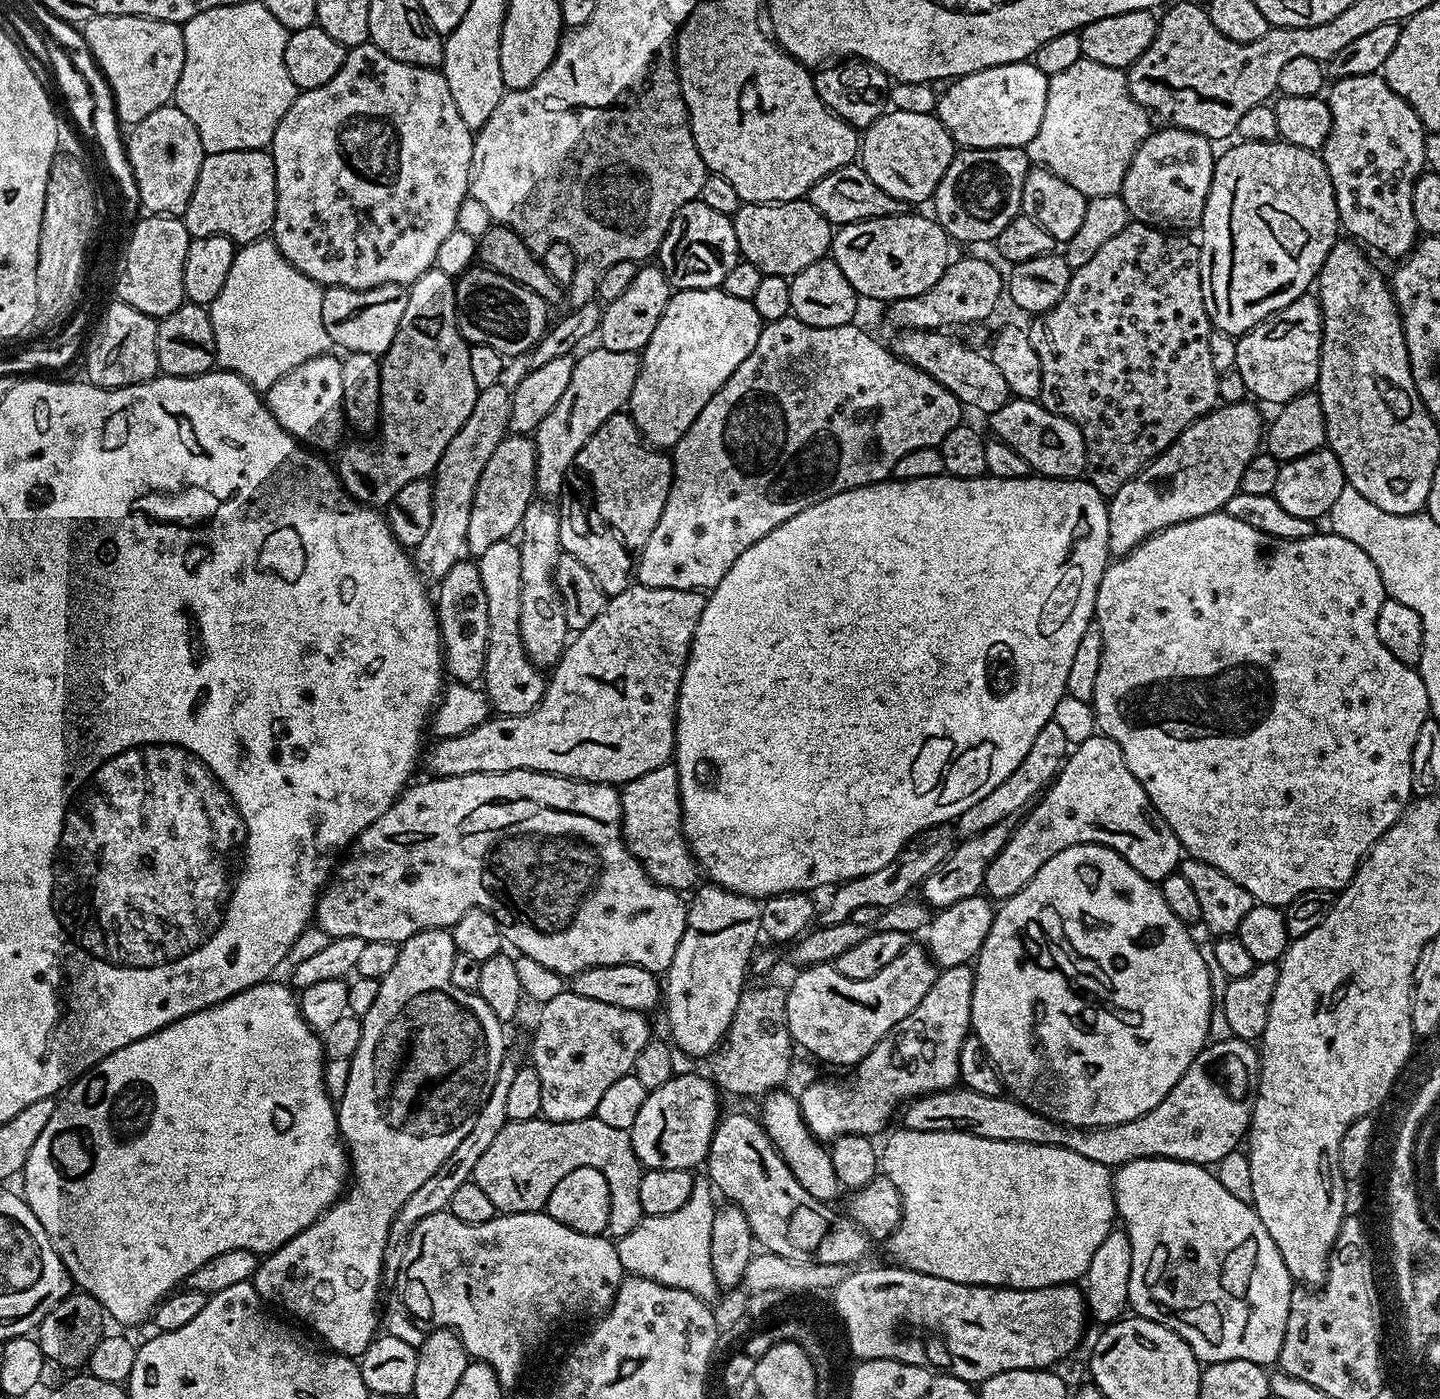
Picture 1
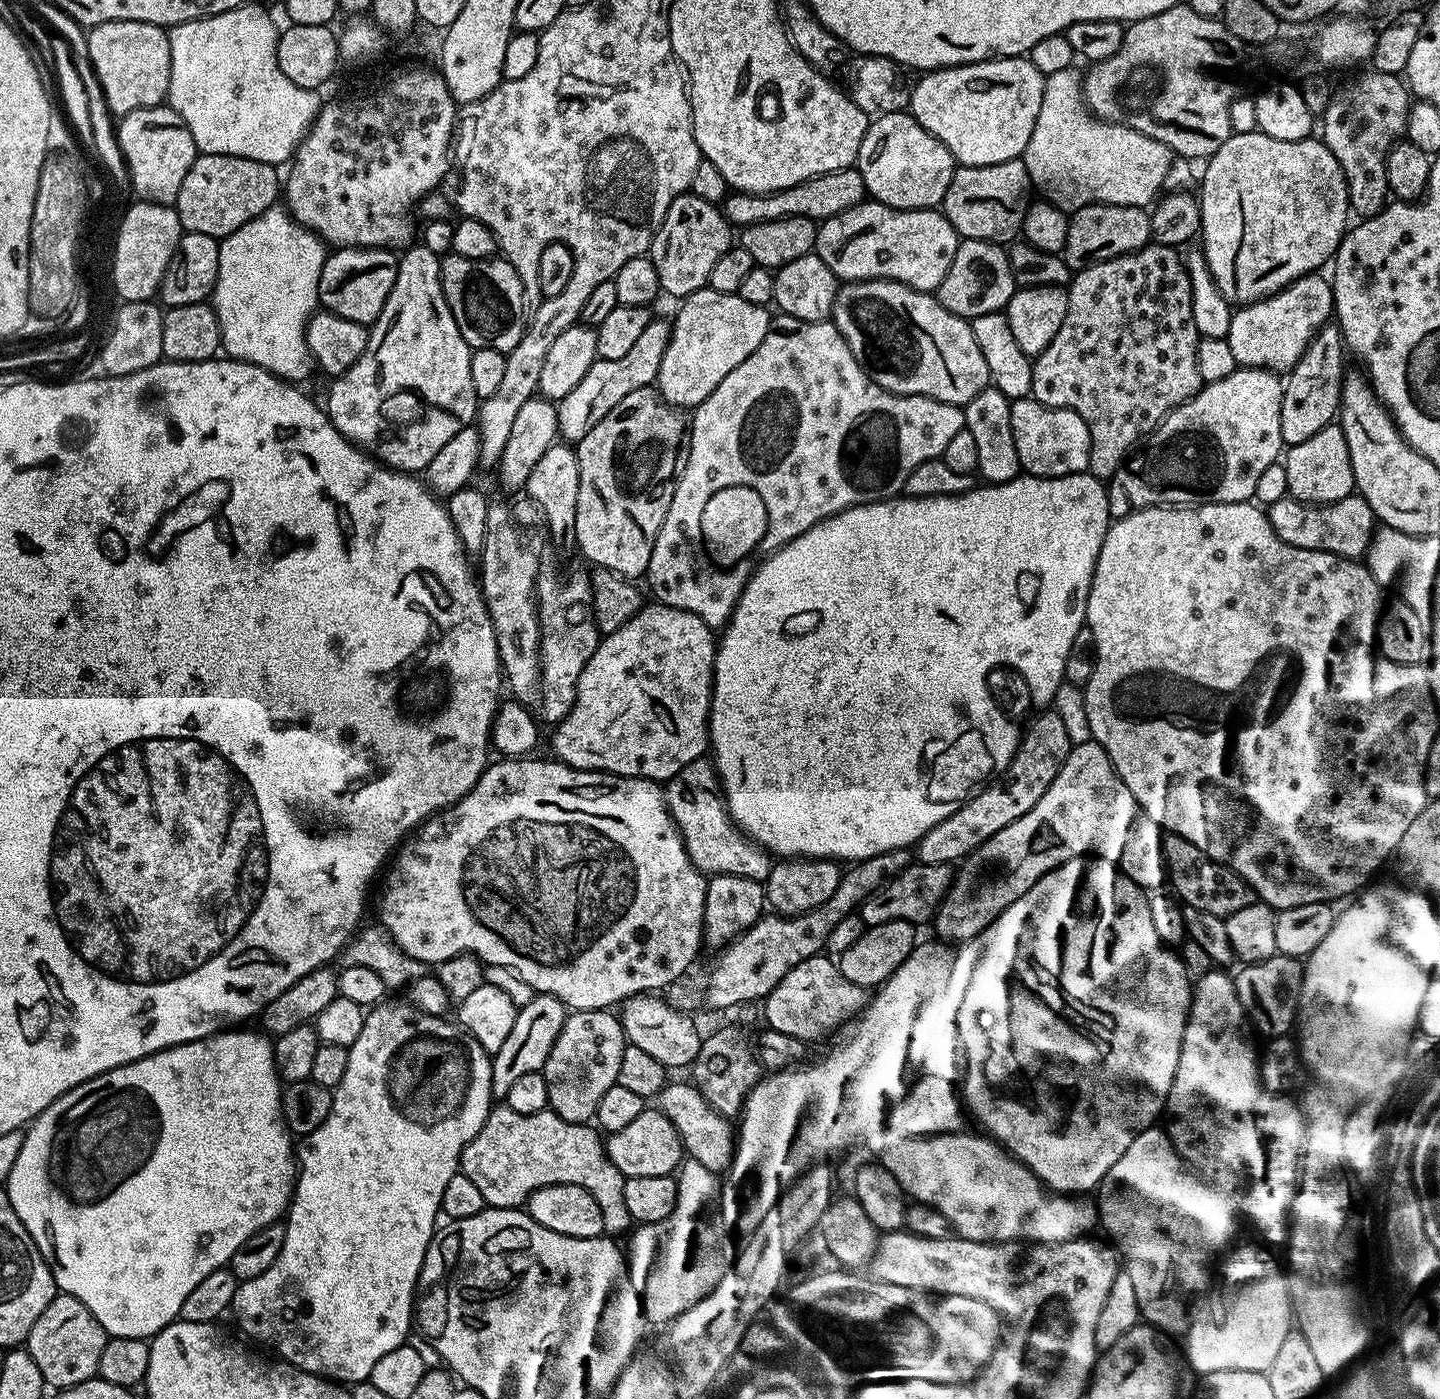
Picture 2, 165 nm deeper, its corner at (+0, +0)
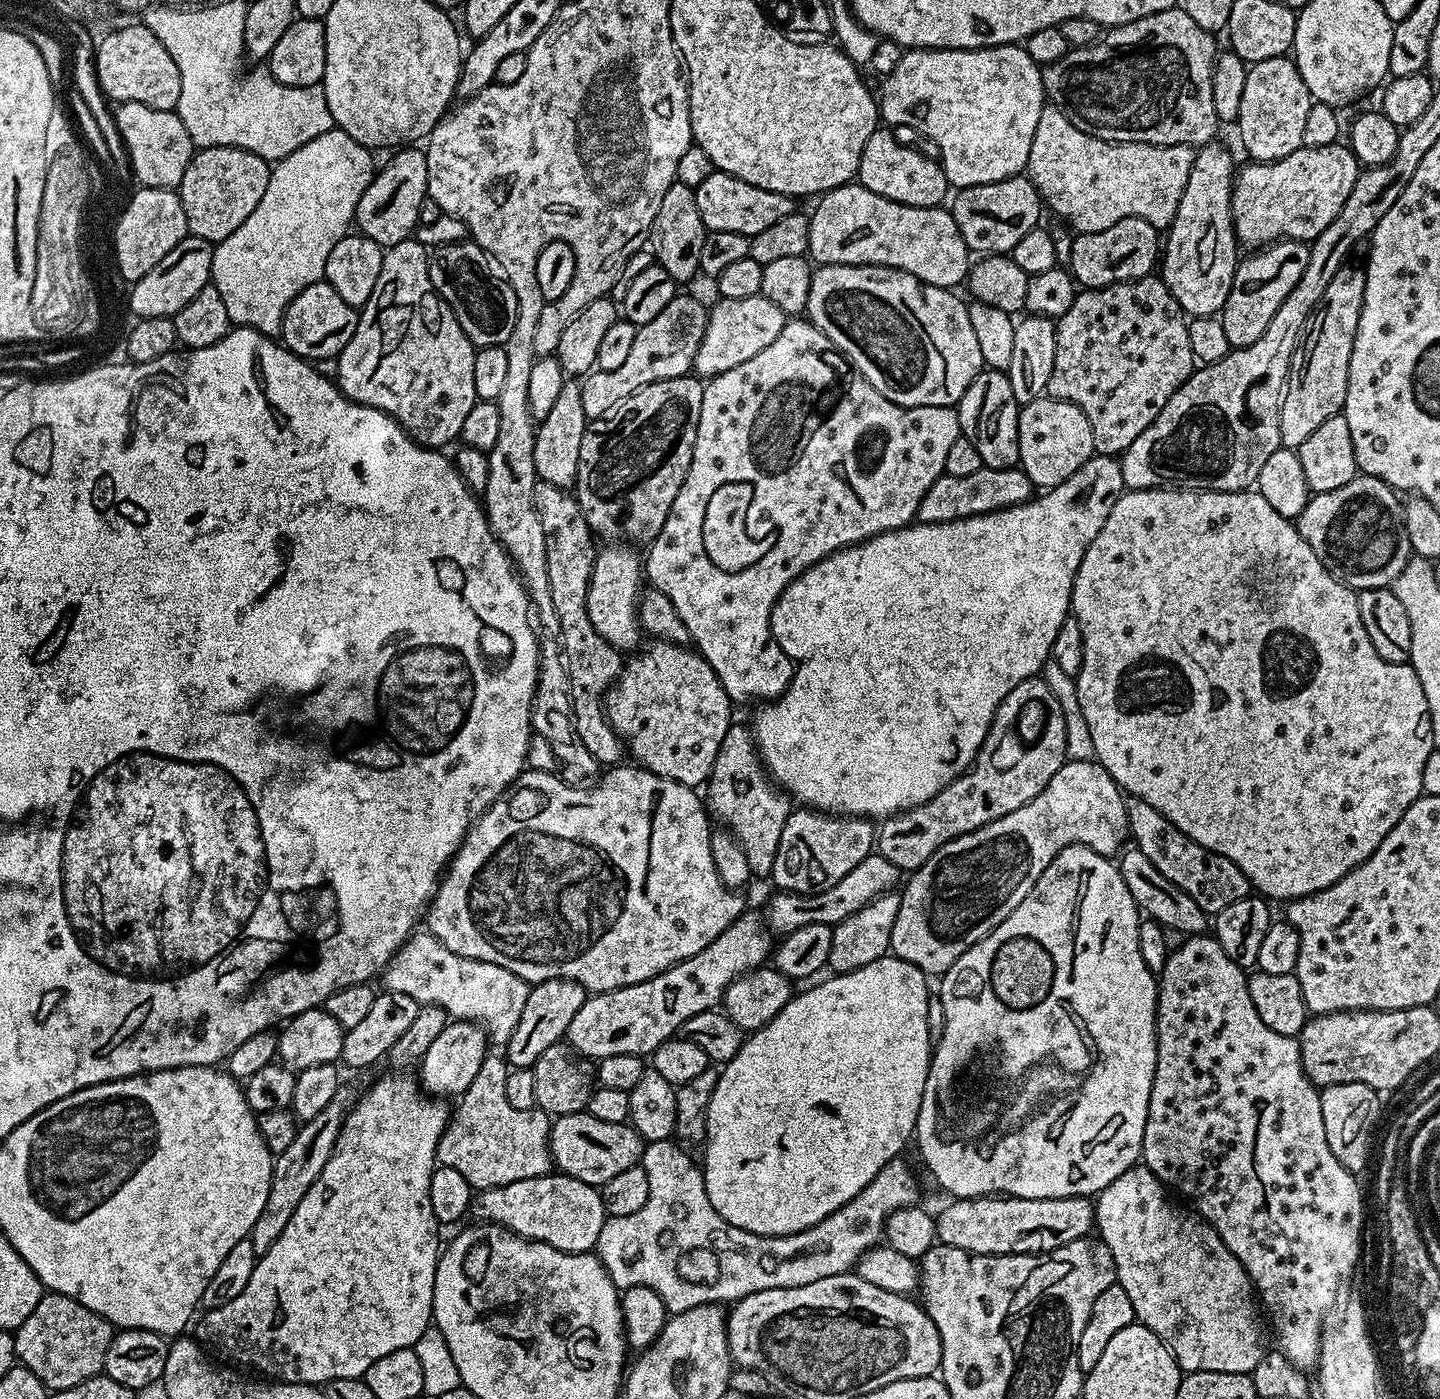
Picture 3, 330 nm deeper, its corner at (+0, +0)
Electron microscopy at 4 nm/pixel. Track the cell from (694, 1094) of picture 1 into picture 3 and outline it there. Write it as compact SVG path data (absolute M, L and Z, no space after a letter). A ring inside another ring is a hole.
M587 1110L557 1116L552 1120L552 1130L548 1134L548 1149L552 1152L552 1163L565 1176L572 1176L593 1186L610 1182L622 1170L630 1170L641 1163L644 1141L632 1129L631 1123L601 1122Z

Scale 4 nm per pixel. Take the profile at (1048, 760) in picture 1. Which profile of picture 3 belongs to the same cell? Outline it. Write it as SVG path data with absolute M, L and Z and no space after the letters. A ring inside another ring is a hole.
M1033 678L1031 680L1023 680L1018 686L1014 686L1014 690L1010 690L1010 694L1006 694L1006 698L996 708L996 713L992 719L990 730L986 734L986 738L982 742L982 746L978 750L976 760L972 763L972 767L959 776L954 782L950 782L950 786L943 788L941 792L934 798L930 798L925 804L919 804L917 808L911 808L905 812L899 812L896 816L889 816L883 821L884 824L878 828L878 852L879 855L885 856L895 868L903 870L905 873L911 874L917 868L921 868L928 861L930 854L934 854L934 850L938 850L946 842L950 842L954 838L958 838L967 832L978 830L982 826L986 826L990 822L994 822L998 818L1002 818L1006 814L1010 814L1014 810L1018 810L1018 806L1022 806L1026 802L1030 802L1041 792L1046 786L1046 782L1050 782L1050 778L1054 778L1054 774L1058 774L1058 770L1066 763L1066 722L1063 720L1062 707L1058 704L1058 699L1050 692L1050 687L1041 678Z

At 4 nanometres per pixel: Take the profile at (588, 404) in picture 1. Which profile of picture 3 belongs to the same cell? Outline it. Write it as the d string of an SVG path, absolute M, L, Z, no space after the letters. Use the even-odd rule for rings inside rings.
M677 294L672 301L666 303L662 312L653 321L639 325L636 337L630 349L630 355L618 366L618 370L593 370L583 377L582 408L586 410L589 420L597 420L614 411L630 394L642 390L642 386L650 386L654 382L662 382L670 378L687 376L693 371L692 363L698 354L698 346L702 346L702 338L706 334L710 308L693 299L687 294Z

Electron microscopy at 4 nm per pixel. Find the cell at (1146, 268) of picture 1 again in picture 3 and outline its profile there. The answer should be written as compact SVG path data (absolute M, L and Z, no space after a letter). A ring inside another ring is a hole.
M1156 274L1143 276L1141 280L1127 280L1121 284L1111 284L1105 288L1077 291L1070 310L1066 310L1066 314L1062 314L1056 320L1056 341L1058 350L1054 350L1054 370L1050 374L1047 395L1053 396L1056 400L1070 402L1074 406L1078 406L1078 410L1082 410L1082 414L1086 414L1086 418L1090 422L1090 434L1094 434L1096 452L1101 456L1119 457L1124 453L1130 446L1130 442L1134 442L1134 438L1138 438L1138 434L1142 434L1142 430L1146 430L1146 426L1150 426L1150 422L1154 422L1154 418L1158 418L1162 406L1166 406L1166 402L1170 402L1172 395L1192 377L1194 371L1186 314L1180 309L1180 304L1174 298L1174 294L1170 294L1163 279Z

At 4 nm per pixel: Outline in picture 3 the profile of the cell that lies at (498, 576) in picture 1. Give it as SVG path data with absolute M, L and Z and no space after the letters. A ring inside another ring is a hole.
M537 479L532 493L542 530L548 535L548 581L558 622L562 622L564 652L568 656L572 717L578 730L578 738L582 738L586 750L594 754L597 765L616 766L621 763L620 755L625 755L626 748L620 737L612 731L612 725L604 714L604 693L620 677L622 652L606 643L602 634L594 630L594 622L590 622L590 614L586 610L586 594L594 570L598 544L595 544L597 541L594 534L575 495L569 489L550 486L550 482Z

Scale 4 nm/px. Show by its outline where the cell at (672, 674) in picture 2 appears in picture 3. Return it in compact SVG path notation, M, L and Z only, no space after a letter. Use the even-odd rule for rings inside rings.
M653 639L648 643L652 644L645 643L639 651L632 654L637 656L632 656L629 660L627 657L626 663L620 669L620 677L604 693L604 714L612 725L612 731L621 741L626 742L627 751L630 756L632 752L636 759L633 761L637 765L679 784L703 785L712 773L718 750L722 746L722 738L726 738L726 730L734 722L734 705L722 682L718 682L718 674L714 674L712 667L699 652L666 640Z

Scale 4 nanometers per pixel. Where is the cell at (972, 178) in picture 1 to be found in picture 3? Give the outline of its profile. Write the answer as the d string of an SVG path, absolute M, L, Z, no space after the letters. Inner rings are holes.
M1027 175L1011 176L982 186L959 189L951 197L950 211L972 254L1008 254L1018 241L1041 223L1042 201ZM956 195L956 197L954 197ZM980 252L980 253L976 253Z

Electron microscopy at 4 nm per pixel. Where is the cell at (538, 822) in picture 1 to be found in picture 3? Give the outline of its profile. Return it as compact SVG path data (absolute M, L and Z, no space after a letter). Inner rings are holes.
M625 766L609 767L607 771L605 771L608 773L606 773L604 777L601 775L591 786L567 784L559 775L550 772L525 771L520 779L517 780L503 796L498 797L498 799L476 819L471 828L468 829L467 834L465 834L463 842L460 843L460 849L457 850L455 856L449 860L448 867L444 869L444 875L440 877L440 885L436 888L436 894L432 897L432 902L426 909L426 924L428 920L428 926L426 926L427 931L431 933L438 942L444 943L447 950L452 950L454 954L458 954L462 958L478 959L482 962L505 967L506 970L516 974L518 978L526 980L529 985L540 984L544 980L573 980L574 982L584 985L585 993L588 994L613 992L619 988L634 986L638 982L646 982L650 978L654 978L658 974L670 970L678 962L682 962L686 958L694 958L694 954L698 954L698 950L710 946L710 942L714 942L714 938L718 938L718 934L722 934L722 930L726 930L726 926L733 924L734 921L746 911L746 904L744 904L743 898L740 897L741 893L726 887L722 882L722 878L718 878L718 870L714 870L714 854L710 846L710 838L712 837L714 828L713 825L708 825L710 813L706 807L705 801L702 799L701 793L700 796L696 793L699 791L697 791L695 787L662 778L658 774L648 771L648 769L643 766L631 766L632 768L624 767Z

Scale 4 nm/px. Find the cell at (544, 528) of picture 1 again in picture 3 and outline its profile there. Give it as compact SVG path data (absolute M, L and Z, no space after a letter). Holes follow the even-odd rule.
M565 379L554 407L539 421L534 442L534 470L537 477L550 486L558 486L569 490L576 487L578 474L578 458L582 454L582 434L588 429L588 415L582 408L582 390L575 379Z

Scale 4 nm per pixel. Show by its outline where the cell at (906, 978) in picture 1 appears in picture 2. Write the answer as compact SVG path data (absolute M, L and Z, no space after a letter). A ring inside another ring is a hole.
M817 954L798 962L798 966L794 966L794 970L790 970L790 974L786 974L786 978L782 978L774 986L774 990L770 990L770 994L762 1001L764 1016L768 1019L767 1027L778 1030L782 1034L790 1034L799 1040L811 1042L811 1040L818 1039L819 1036L826 1035L831 1028L839 1029L841 1025L859 1013L866 1003L865 988L846 979L840 973L837 961L835 959L827 960L827 958L832 959L827 955Z

